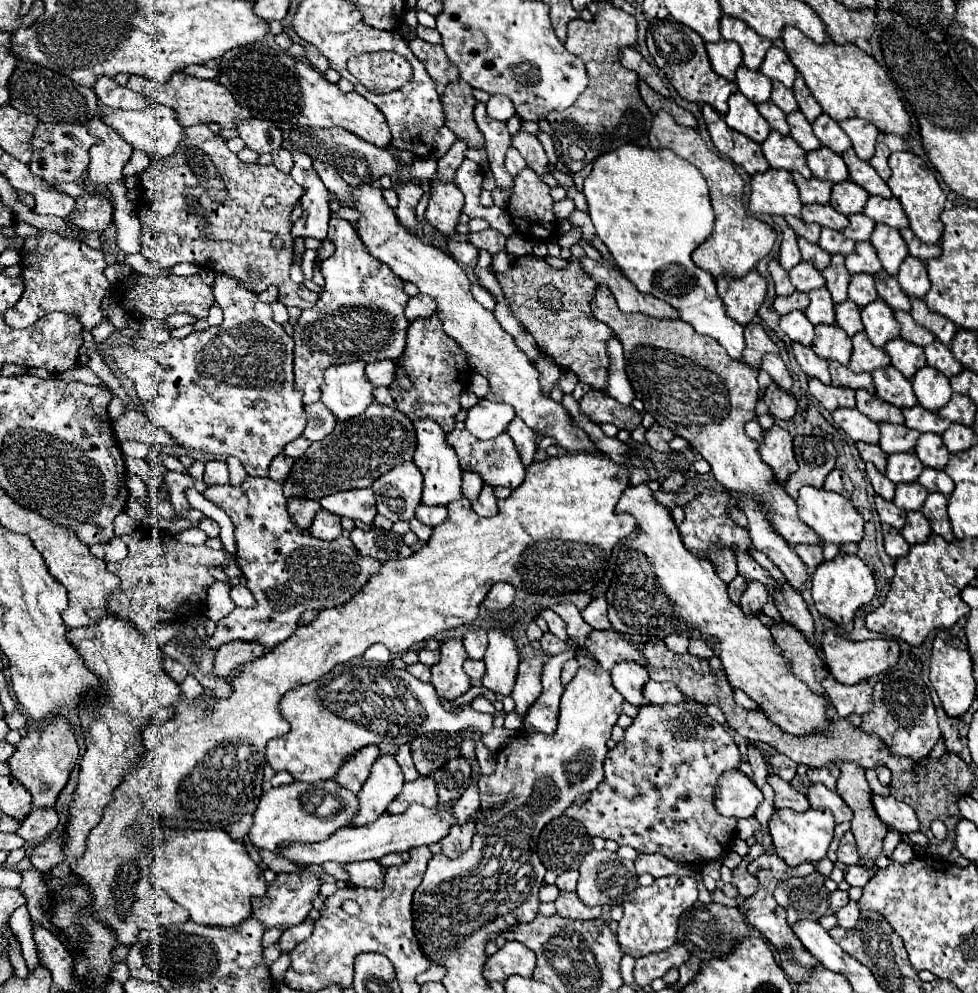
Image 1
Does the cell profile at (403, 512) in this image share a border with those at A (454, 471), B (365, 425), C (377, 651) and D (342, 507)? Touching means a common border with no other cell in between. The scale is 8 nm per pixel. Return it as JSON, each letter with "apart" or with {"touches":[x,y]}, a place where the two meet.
{"A":{"touches":[422,477]},"B":{"touches":[389,471]},"C":"apart","D":{"touches":[375,499]}}

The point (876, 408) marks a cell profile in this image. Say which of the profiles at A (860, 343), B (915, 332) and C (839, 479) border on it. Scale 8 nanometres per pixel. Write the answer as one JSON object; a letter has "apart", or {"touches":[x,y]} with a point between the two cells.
{"A":"apart","B":"apart","C":"apart"}

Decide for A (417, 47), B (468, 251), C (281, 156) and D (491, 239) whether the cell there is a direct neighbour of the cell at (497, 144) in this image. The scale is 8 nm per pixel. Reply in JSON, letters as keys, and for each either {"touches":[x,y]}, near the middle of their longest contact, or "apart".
{"A":"apart","B":"apart","C":"apart","D":"apart"}

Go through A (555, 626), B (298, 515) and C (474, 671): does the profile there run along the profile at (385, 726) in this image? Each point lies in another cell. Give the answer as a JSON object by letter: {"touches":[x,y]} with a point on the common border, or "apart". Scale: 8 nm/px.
{"A":"apart","B":"apart","C":"apart"}

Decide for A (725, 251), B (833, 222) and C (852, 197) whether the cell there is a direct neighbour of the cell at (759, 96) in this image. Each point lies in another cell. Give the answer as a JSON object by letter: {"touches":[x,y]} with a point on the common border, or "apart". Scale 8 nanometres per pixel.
{"A":"apart","B":"apart","C":"apart"}

